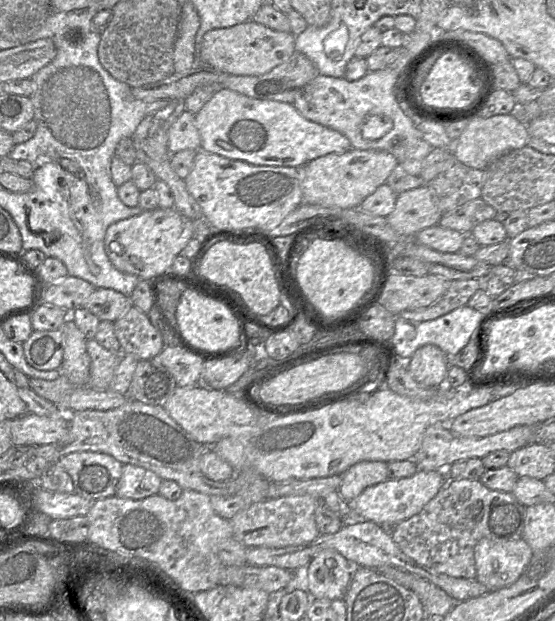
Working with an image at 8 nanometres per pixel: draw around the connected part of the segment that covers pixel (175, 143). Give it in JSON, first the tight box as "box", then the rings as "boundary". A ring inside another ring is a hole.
{"box":[168,110,201,154],"boundary":[[[186,110],[171,125],[168,132],[168,150],[170,154],[192,149],[199,150],[201,136],[195,124],[195,115]]]}

